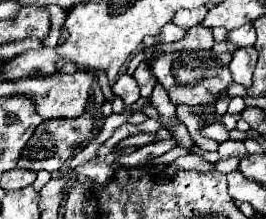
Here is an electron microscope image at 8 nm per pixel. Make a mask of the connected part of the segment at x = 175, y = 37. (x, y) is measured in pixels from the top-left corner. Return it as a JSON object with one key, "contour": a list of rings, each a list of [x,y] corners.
{"contour":[[[166,24],[164,26],[164,30],[162,30],[162,38],[146,38],[146,42],[144,42],[144,46],[146,48],[152,48],[152,46],[156,46],[156,44],[168,44],[168,42],[178,42],[180,38],[184,38],[186,36],[186,32],[188,30],[184,30],[184,28],[180,28],[180,26],[176,26],[176,24]]]}

